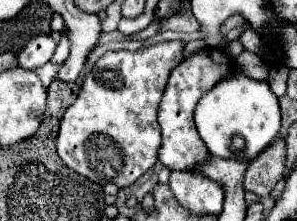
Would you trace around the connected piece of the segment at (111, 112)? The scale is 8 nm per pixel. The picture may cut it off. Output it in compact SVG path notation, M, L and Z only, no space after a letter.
M174 40L140 48L136 52L118 50L104 54L86 74L76 102L64 112L56 138L56 152L64 160L64 164L96 184L104 186L108 182L114 182L118 188L132 186L146 170L150 170L158 160L158 148L162 144L160 124L156 120L158 106L172 68L182 62L182 52L184 44L180 40Z

